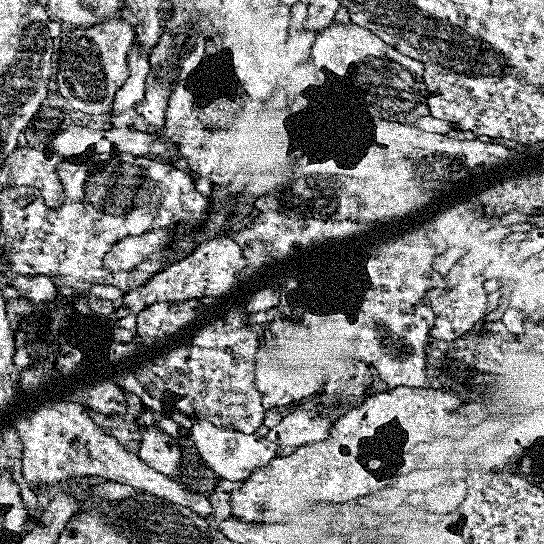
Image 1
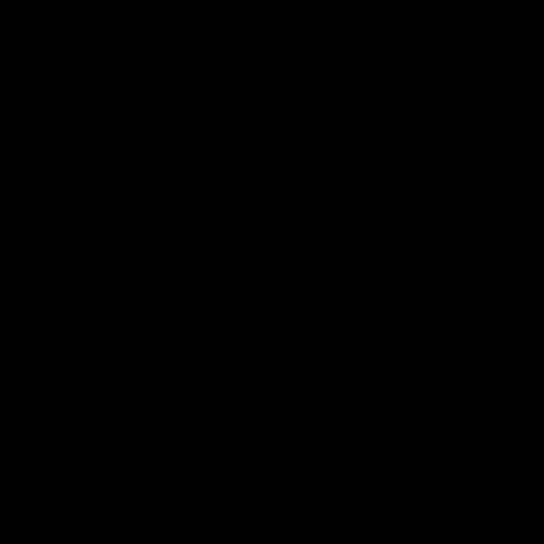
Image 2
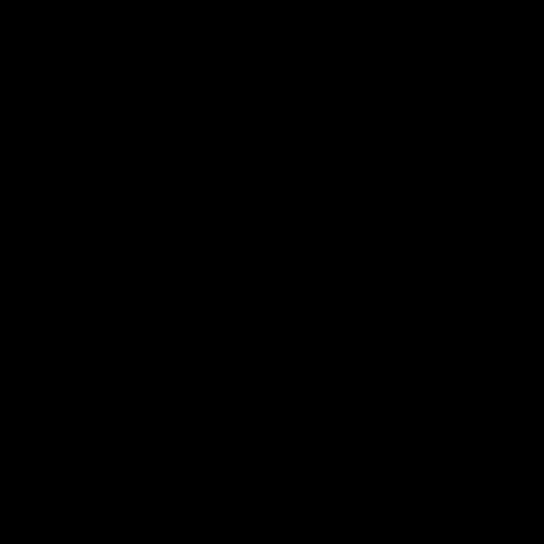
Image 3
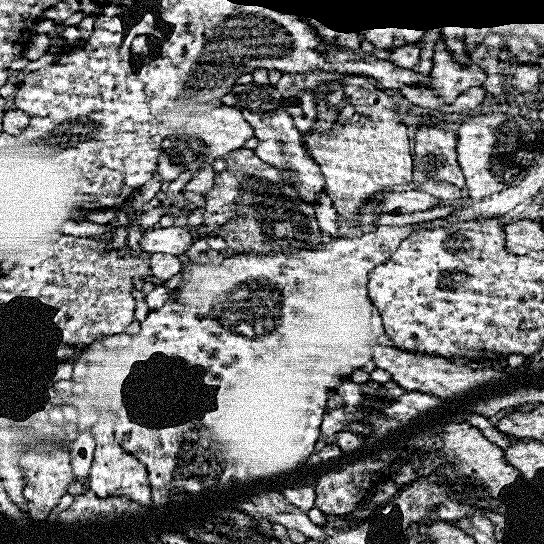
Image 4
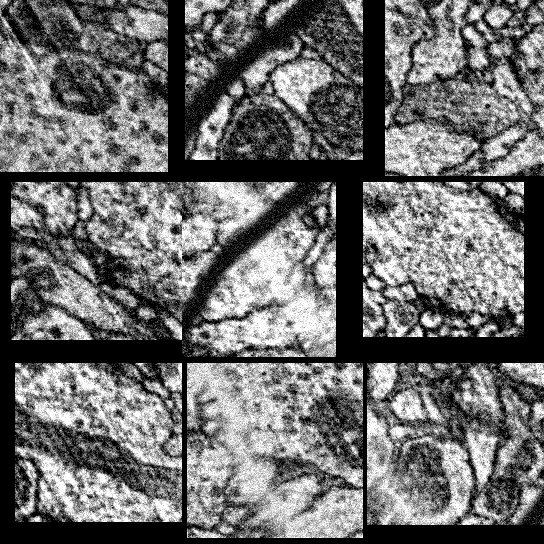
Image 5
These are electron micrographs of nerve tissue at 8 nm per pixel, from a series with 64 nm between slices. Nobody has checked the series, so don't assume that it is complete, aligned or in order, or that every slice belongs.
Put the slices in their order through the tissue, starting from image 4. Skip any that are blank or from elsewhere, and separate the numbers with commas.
4, 5, 1

